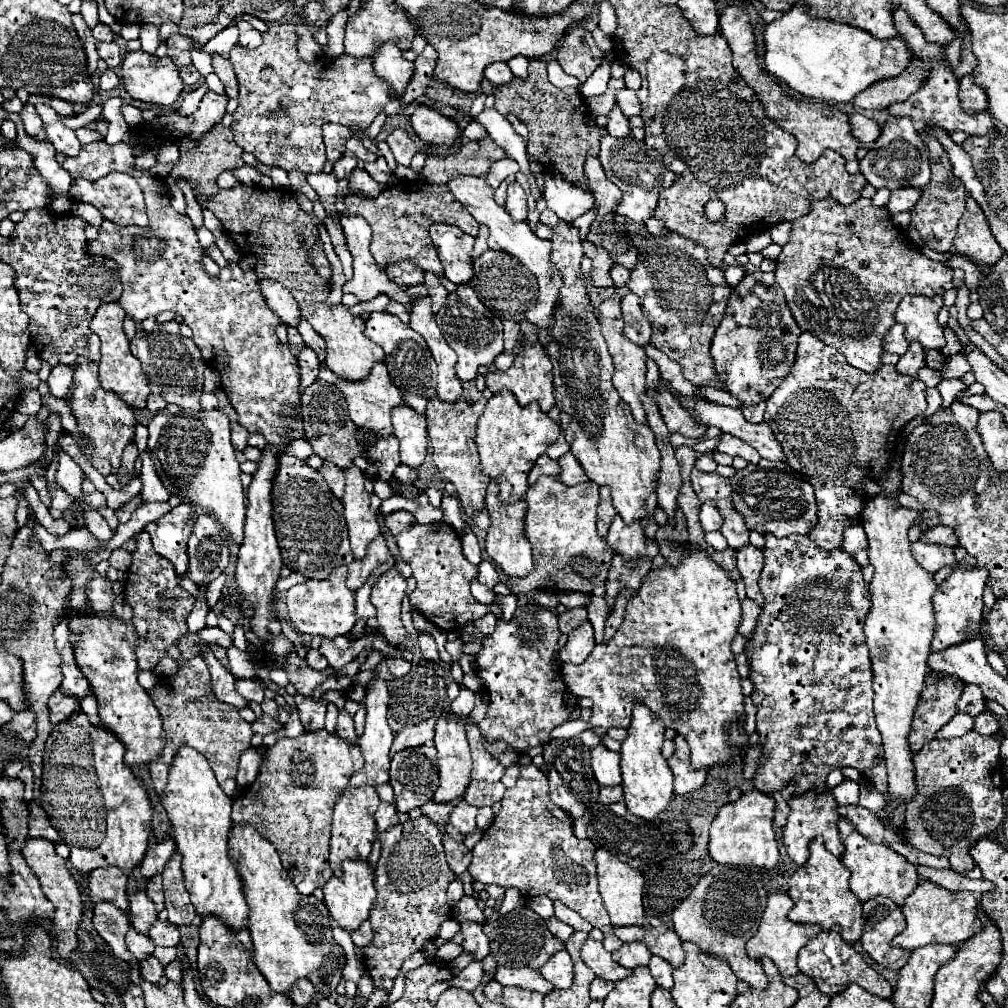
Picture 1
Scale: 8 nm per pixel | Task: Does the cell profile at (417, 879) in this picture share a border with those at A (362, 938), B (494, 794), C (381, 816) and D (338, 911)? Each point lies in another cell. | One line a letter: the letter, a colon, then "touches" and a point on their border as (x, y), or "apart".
A: touches (373, 934)
B: apart
C: touches (389, 827)
D: touches (376, 894)

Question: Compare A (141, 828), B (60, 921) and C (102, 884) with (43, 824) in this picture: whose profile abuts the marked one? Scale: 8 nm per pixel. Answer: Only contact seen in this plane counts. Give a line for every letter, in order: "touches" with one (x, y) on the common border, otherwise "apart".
A: touches (49, 820)
B: touches (43, 836)
C: apart

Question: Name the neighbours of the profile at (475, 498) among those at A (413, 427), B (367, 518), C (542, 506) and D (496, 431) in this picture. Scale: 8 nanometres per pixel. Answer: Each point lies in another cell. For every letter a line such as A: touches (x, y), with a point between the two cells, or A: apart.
A: touches (426, 432)
B: apart
C: apart
D: touches (476, 445)

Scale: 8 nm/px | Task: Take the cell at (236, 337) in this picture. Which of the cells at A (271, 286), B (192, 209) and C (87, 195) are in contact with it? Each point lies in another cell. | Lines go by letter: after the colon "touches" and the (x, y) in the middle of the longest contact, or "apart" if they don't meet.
A: touches (267, 302)
B: touches (190, 220)
C: touches (139, 187)

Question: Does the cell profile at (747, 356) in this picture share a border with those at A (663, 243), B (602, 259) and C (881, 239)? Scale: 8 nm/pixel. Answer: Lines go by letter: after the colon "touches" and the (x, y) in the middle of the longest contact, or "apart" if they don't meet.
A: touches (713, 338)
B: apart
C: touches (787, 302)

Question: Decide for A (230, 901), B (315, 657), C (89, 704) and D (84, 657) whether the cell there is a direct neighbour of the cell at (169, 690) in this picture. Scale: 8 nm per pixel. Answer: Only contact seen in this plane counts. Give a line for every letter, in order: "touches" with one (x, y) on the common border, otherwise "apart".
A: touches (205, 759)
B: apart
C: apart
D: touches (161, 725)

